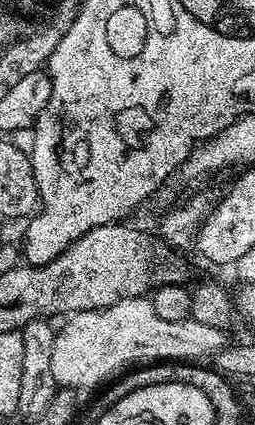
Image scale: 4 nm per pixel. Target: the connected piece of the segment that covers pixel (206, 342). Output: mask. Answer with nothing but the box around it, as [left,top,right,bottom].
[52,296,227,390]

